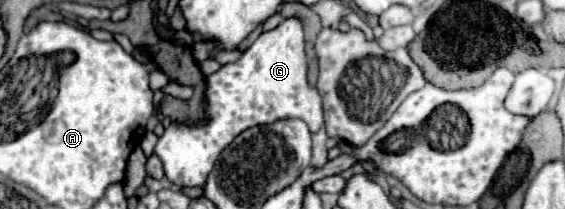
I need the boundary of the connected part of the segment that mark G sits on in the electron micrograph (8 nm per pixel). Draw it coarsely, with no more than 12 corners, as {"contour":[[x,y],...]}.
{"contour":[[300,18],[262,32],[208,76],[204,126],[170,124],[154,154],[176,186],[204,188],[244,130],[300,118],[306,80]]}

